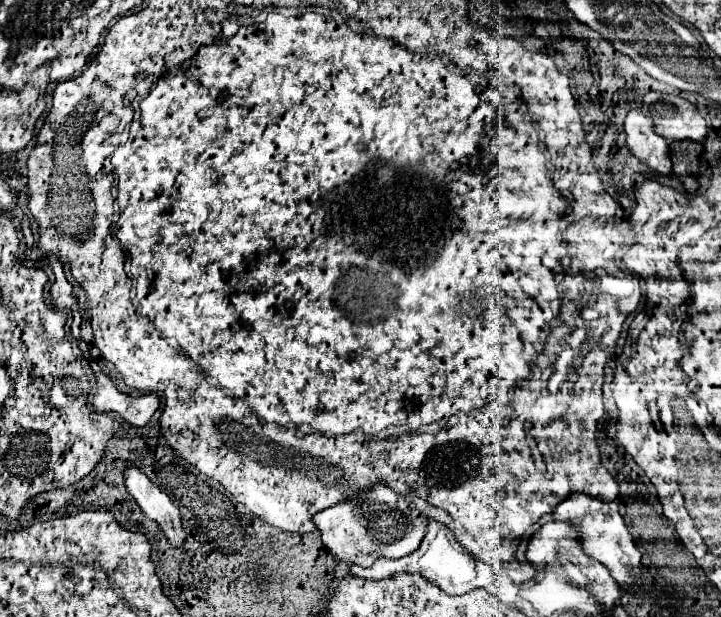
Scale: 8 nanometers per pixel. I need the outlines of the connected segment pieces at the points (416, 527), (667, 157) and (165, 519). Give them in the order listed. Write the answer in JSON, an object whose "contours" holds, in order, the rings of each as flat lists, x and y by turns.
{"contours":[[[381,480,375,482,371,488,361,490,357,498,339,502,331,508,317,512,311,520,321,534,323,544,327,550,341,560,349,560,361,566,371,566,375,558,403,558,411,554,419,542,423,540,423,518,435,518,439,522,451,524,447,514,429,502,417,498,417,506,413,506,415,494,401,496]],[[639,108,631,110,625,118,627,146,637,158,645,160,651,170,669,176,671,174,671,148,669,142,655,132,655,124]],[[125,462,125,486,127,492,135,498,139,508,159,524,159,528,165,532,167,540,173,546,181,546,185,540,185,532,181,528,181,518,177,506,171,502,171,498,157,488,135,464]]]}

